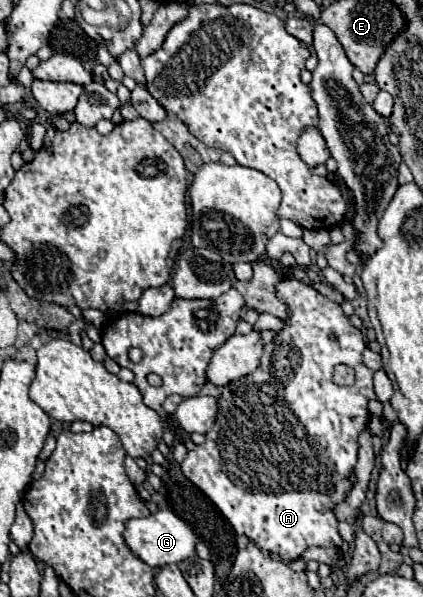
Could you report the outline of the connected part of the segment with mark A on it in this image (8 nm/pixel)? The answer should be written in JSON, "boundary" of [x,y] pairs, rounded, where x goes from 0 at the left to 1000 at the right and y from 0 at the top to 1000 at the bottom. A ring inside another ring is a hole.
{"boundary":[[[669,466],[655,476],[655,496],[683,513],[688,526],[678,529],[683,546],[674,553],[664,553],[655,559],[655,566],[645,570],[645,576],[631,576],[617,596],[617,610],[612,616],[589,626],[574,630],[546,643],[537,643],[527,650],[527,660],[518,667],[518,693],[513,693],[513,710],[504,714],[504,720],[489,727],[489,737],[480,747],[466,747],[461,754],[452,754],[442,760],[442,767],[428,774],[428,787],[433,794],[466,814],[475,817],[494,838],[527,858],[527,864],[546,874],[546,881],[556,884],[560,894],[584,898],[603,915],[612,915],[617,921],[631,921],[641,928],[655,928],[669,941],[688,941],[712,935],[712,928],[735,918],[735,915],[764,915],[764,918],[801,918],[811,901],[797,891],[797,868],[787,851],[820,831],[820,824],[835,817],[835,791],[839,791],[839,777],[844,777],[844,734],[849,727],[863,720],[868,707],[872,707],[872,670],[887,667],[882,657],[882,623],[858,610],[858,586],[863,586],[863,573],[858,573],[858,559],[825,543],[825,533],[811,526],[801,509],[787,509],[783,503],[768,503],[768,496],[759,496],[754,489],[740,489],[740,482],[730,482],[726,476],[712,476],[693,466]],[[797,610],[820,610],[839,620],[839,640],[835,647],[797,647],[787,640],[787,616]]]}

